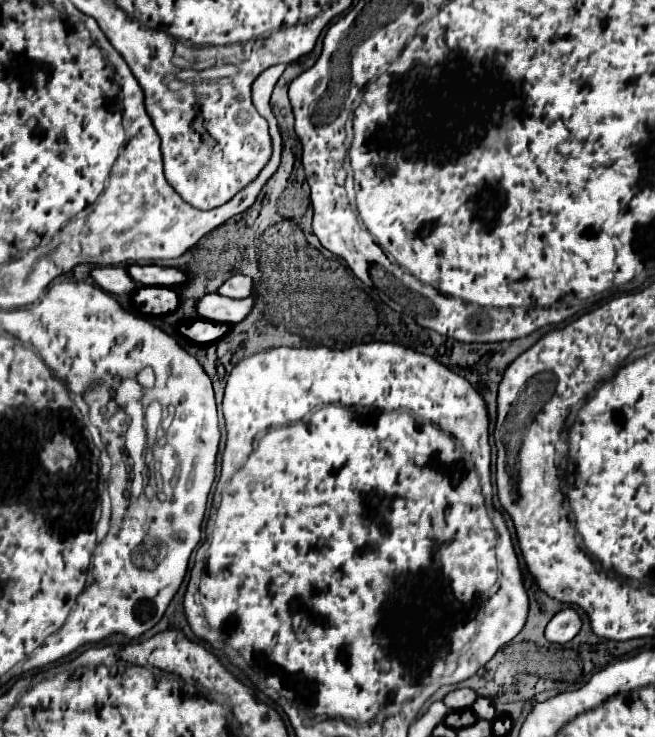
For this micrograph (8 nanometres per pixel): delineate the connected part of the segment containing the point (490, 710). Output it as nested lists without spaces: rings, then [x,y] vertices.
[[[479,697],[475,703],[473,703],[473,713],[479,717],[479,719],[487,719],[487,721],[493,721],[497,715],[495,715],[495,707],[493,707],[493,701],[491,699],[485,699],[485,697]]]

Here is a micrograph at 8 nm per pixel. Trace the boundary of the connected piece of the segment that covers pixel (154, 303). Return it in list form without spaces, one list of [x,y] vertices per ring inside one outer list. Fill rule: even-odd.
[[[141,287],[133,305],[143,315],[167,315],[179,307],[179,293],[171,287]]]

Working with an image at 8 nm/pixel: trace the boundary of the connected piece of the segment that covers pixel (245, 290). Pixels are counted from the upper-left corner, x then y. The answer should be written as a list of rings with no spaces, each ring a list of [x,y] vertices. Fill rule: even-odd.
[[[233,275],[227,283],[221,285],[219,293],[231,299],[245,299],[253,295],[253,279],[247,275]]]

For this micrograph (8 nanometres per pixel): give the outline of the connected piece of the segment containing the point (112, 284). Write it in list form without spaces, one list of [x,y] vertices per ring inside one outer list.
[[[95,267],[91,277],[97,281],[97,285],[113,295],[133,295],[139,283],[135,283],[125,267]]]

